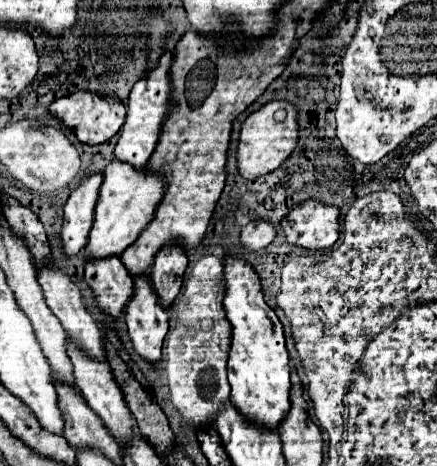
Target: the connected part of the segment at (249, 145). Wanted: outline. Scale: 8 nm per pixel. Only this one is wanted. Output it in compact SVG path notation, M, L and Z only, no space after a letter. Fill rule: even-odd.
M274 100L264 104L260 110L252 112L240 128L240 140L238 140L238 150L236 150L236 160L238 160L238 172L246 180L256 180L258 176L264 176L272 170L276 170L294 150L296 140L298 140L298 124L296 124L296 108L284 100ZM286 110L284 120L276 120L276 112Z

